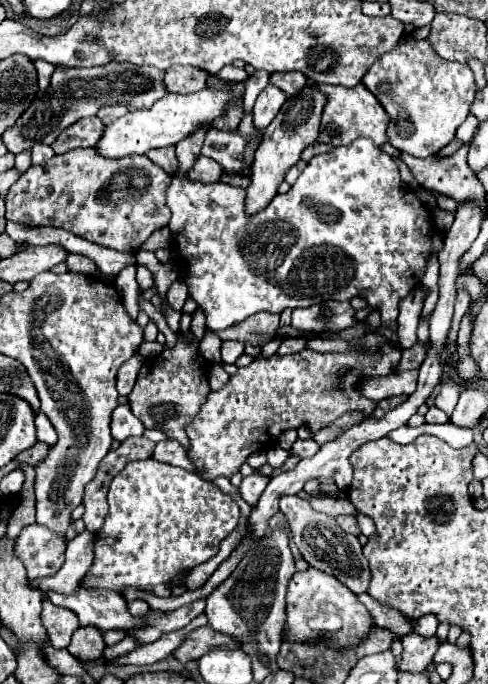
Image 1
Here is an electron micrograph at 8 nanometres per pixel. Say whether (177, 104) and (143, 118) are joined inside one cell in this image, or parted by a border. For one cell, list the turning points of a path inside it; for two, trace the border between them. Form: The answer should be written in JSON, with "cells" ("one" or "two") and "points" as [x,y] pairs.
{"cells":"one","points":[[160,109]]}

